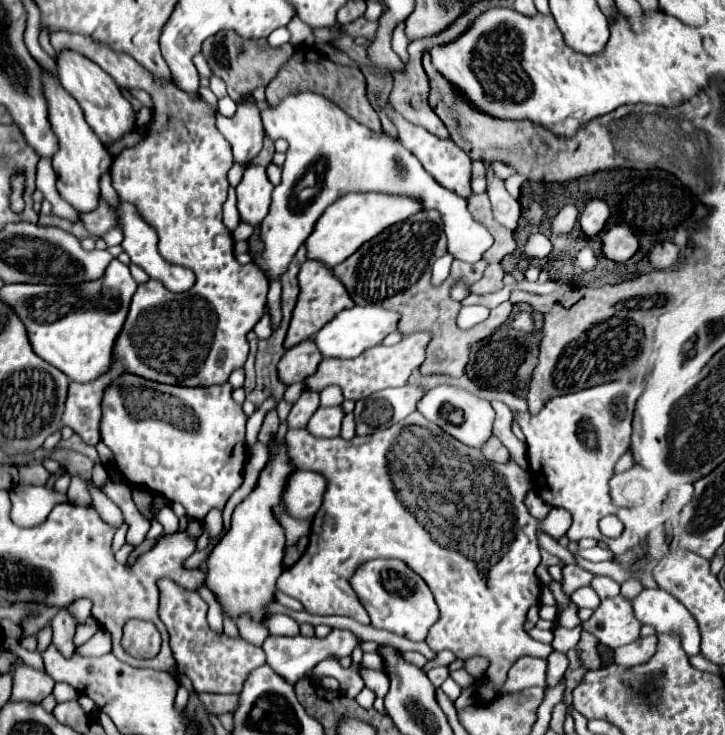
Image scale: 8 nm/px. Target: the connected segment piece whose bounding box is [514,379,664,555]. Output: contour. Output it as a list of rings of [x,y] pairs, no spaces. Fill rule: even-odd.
[[[636,379],[610,381],[566,397],[550,399],[538,415],[514,415],[514,421],[526,435],[532,489],[550,507],[564,507],[572,513],[572,527],[566,533],[570,541],[580,541],[582,537],[592,537],[596,541],[606,539],[612,553],[622,555],[640,547],[648,531],[664,521],[664,517],[652,517],[646,507],[614,507],[608,497],[608,481],[614,475],[614,465],[630,447],[632,411],[642,391],[644,385]],[[606,515],[616,515],[624,523],[620,537],[610,539],[600,533],[598,523]]]

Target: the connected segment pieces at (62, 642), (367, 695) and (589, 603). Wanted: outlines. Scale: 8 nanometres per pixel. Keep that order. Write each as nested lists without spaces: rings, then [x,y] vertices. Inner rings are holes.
[[[60,609],[56,613],[56,617],[50,621],[50,625],[52,625],[52,631],[54,631],[52,643],[56,645],[56,649],[64,657],[72,657],[74,655],[74,649],[76,649],[74,643],[72,643],[72,637],[74,637],[74,631],[76,631],[76,623],[68,615],[68,609]]]
[[[364,687],[355,698],[357,703],[365,709],[373,708],[374,699],[376,699],[376,695],[368,687]]]
[[[580,587],[572,593],[572,601],[576,607],[588,607],[588,609],[596,609],[600,605],[598,595],[594,593],[592,587]]]

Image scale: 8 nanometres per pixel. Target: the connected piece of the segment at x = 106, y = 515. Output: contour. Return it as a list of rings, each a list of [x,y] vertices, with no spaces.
[[[88,481],[87,486],[90,495],[92,495],[92,505],[98,509],[100,517],[102,517],[104,521],[108,521],[108,523],[112,523],[112,525],[118,527],[118,525],[122,523],[122,513],[120,513],[120,509],[118,509],[100,489],[96,489],[92,481]]]

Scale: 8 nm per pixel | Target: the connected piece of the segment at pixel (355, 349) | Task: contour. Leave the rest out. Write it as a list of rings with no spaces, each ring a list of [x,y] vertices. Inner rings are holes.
[[[368,305],[368,307],[352,307],[352,309],[346,309],[342,311],[340,315],[336,315],[330,323],[326,323],[314,337],[312,341],[316,343],[318,351],[322,353],[324,359],[330,359],[330,357],[336,357],[336,359],[354,359],[358,355],[362,355],[366,349],[382,343],[382,339],[396,331],[396,323],[398,323],[398,313],[394,311],[386,311],[382,307],[374,307],[374,305]]]

